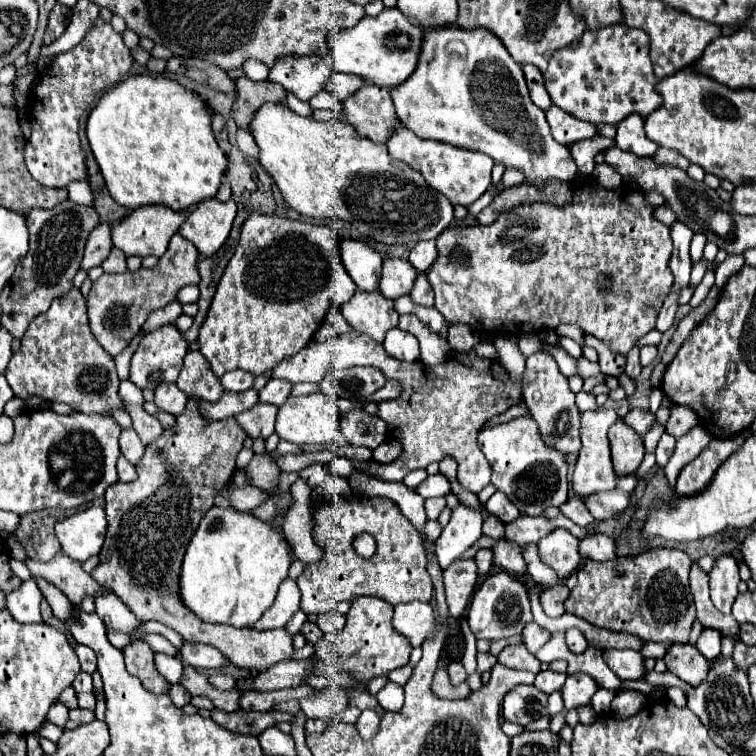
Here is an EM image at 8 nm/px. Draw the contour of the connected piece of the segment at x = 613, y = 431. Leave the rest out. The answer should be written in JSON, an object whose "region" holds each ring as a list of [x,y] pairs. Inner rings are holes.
{"region":[[[622,421],[614,423],[608,431],[610,449],[612,449],[612,463],[618,477],[626,477],[636,473],[644,459],[644,443],[640,435],[626,427]]]}

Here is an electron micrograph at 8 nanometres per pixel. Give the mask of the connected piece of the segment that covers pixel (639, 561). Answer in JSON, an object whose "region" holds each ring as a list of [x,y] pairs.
{"region":[[[658,547],[634,557],[624,557],[624,571],[620,575],[614,575],[614,567],[616,561],[586,561],[578,569],[578,585],[564,603],[566,613],[584,617],[602,629],[632,633],[644,643],[688,643],[690,627],[696,619],[688,579],[692,559],[684,551]]]}

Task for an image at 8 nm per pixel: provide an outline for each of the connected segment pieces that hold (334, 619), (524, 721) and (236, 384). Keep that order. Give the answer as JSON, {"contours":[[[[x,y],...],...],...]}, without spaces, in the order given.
{"contours":[[[[332,609],[332,611],[328,611],[328,613],[318,617],[318,627],[324,633],[338,633],[338,631],[342,631],[344,623],[346,623],[346,617],[340,615],[336,609]]],[[[518,685],[506,695],[502,715],[510,723],[528,727],[532,721],[548,715],[548,695],[534,685]]],[[[228,371],[222,375],[222,385],[226,391],[246,391],[254,385],[256,375],[248,371]]]]}

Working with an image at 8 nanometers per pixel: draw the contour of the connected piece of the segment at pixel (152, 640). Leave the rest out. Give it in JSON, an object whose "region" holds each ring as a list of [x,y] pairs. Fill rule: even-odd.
{"region":[[[140,633],[142,641],[146,641],[154,651],[162,651],[162,653],[168,653],[168,655],[178,655],[178,649],[168,641],[164,639],[162,635],[154,635],[154,633]]]}

